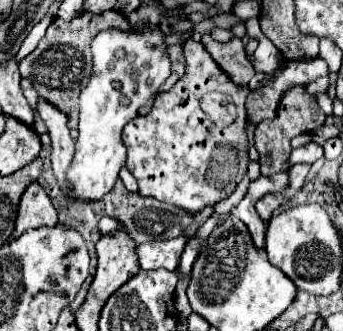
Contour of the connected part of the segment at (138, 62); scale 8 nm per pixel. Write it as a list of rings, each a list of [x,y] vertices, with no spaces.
[[[142,25],[140,29],[104,29],[100,31],[92,43],[92,75],[84,91],[80,93],[80,125],[78,125],[78,141],[76,141],[76,157],[68,169],[68,181],[74,189],[74,199],[82,201],[96,201],[104,193],[112,189],[112,185],[118,179],[120,169],[126,161],[126,145],[122,141],[122,129],[128,121],[138,117],[140,107],[144,107],[148,101],[152,101],[164,81],[172,75],[172,61],[166,51],[164,33],[160,27]]]

